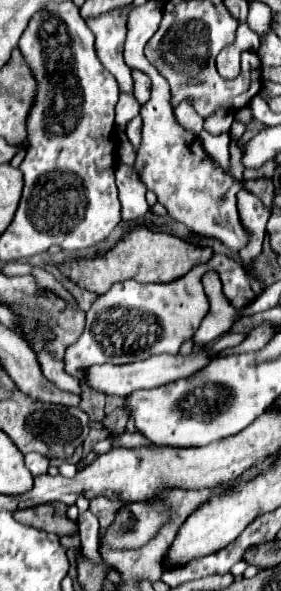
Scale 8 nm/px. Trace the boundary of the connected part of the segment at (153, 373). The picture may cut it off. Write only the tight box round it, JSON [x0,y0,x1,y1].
[86,348,218,396]

